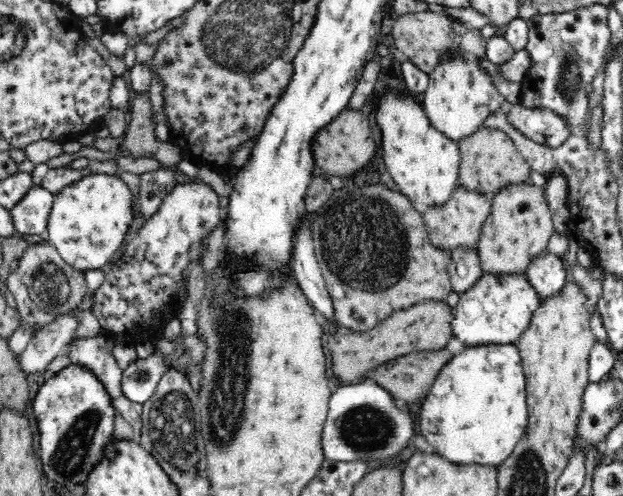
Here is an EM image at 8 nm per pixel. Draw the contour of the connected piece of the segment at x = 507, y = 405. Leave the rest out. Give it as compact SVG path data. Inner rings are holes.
M514 342L501 344L476 344L471 346L464 346L458 355L454 355L450 361L444 363L440 373L434 379L432 387L427 391L426 397L423 397L413 409L415 421L417 423L417 430L422 435L425 435L429 442L430 448L436 450L444 458L454 463L478 463L486 464L492 467L498 467L515 448L515 445L520 441L522 434L525 432L526 424L529 420L528 406L527 406L527 391L525 372L523 369L523 362L518 351L518 346Z

